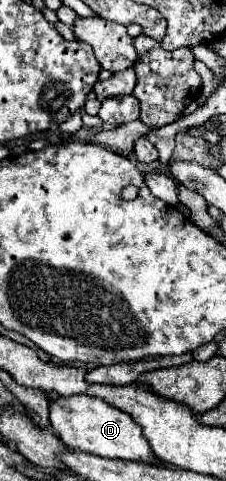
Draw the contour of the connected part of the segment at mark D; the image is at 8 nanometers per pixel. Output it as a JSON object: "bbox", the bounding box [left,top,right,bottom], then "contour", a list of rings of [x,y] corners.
{"bbox":[49,395,161,465],"contour":[[[89,395],[59,397],[57,401],[51,403],[49,419],[51,419],[51,427],[61,435],[61,441],[71,449],[107,457],[107,459],[161,465],[155,453],[151,453],[151,447],[143,437],[139,423],[135,423],[129,413],[123,413],[121,409],[105,403],[103,399],[89,397]]]}

